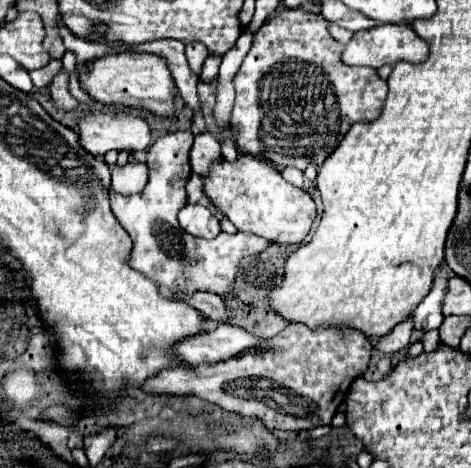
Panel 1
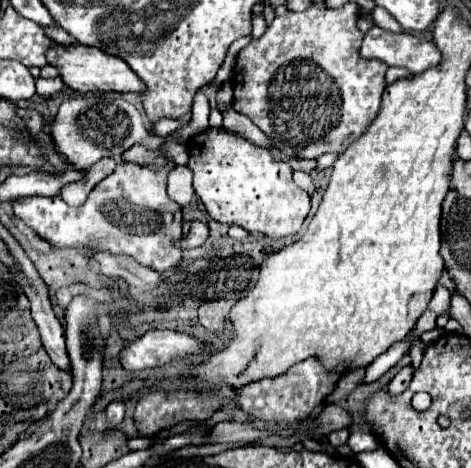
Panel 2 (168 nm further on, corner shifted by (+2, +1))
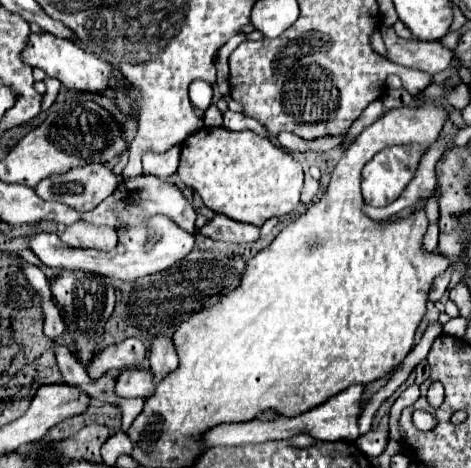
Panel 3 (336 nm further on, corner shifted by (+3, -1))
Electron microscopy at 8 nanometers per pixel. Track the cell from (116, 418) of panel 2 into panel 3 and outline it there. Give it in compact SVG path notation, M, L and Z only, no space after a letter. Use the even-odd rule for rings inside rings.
M129 368L119 374L117 384L115 384L115 396L125 398L125 396L151 396L155 390L151 382L151 370L145 368Z

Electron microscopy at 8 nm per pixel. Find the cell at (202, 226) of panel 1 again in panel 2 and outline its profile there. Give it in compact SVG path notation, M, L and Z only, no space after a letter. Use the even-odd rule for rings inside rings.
M192 222L190 224L192 228L190 228L190 232L188 232L188 236L184 236L180 242L178 242L178 248L182 248L182 250L190 250L190 248L198 248L198 246L202 246L204 242L206 242L206 238L208 238L208 226L204 224L204 222Z

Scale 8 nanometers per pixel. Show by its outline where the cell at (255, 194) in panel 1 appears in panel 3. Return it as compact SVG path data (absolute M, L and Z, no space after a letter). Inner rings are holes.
M221 126L197 130L193 136L189 136L189 140L183 142L177 174L185 186L193 188L193 192L201 196L203 204L209 210L253 226L263 226L273 216L283 218L287 214L293 214L301 204L301 188L303 188L301 164L289 152L275 146L269 138L261 138L253 132L231 132Z

